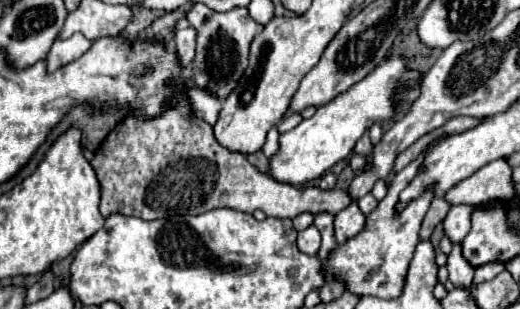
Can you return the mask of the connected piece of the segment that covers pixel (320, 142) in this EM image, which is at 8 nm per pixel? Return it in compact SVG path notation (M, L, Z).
M391 56L379 64L367 78L351 86L347 92L339 94L331 102L317 108L317 112L303 120L293 130L279 136L279 152L269 158L267 174L283 184L305 184L309 180L321 178L331 170L333 164L347 158L355 142L373 122L385 122L393 116L393 94L405 84L413 86L421 76L419 72L405 68L403 56Z

